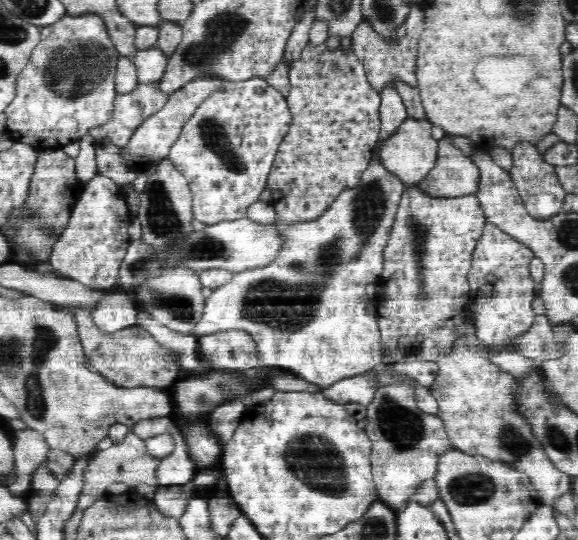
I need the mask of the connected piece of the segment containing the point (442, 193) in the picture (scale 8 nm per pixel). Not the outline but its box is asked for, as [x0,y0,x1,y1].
[409,133,481,199]

